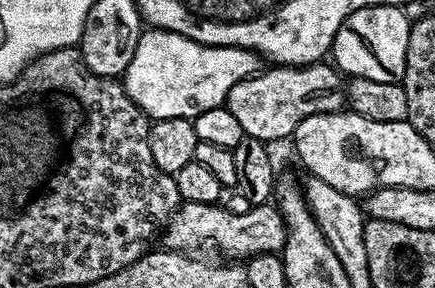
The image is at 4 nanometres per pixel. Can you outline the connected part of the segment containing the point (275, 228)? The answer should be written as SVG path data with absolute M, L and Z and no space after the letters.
M272 202L255 205L246 214L232 214L224 206L214 204L181 203L162 232L165 249L187 253L203 244L213 244L218 251L228 255L225 257L235 258L240 262L267 252L283 253L287 237L288 227L284 225L279 207Z

